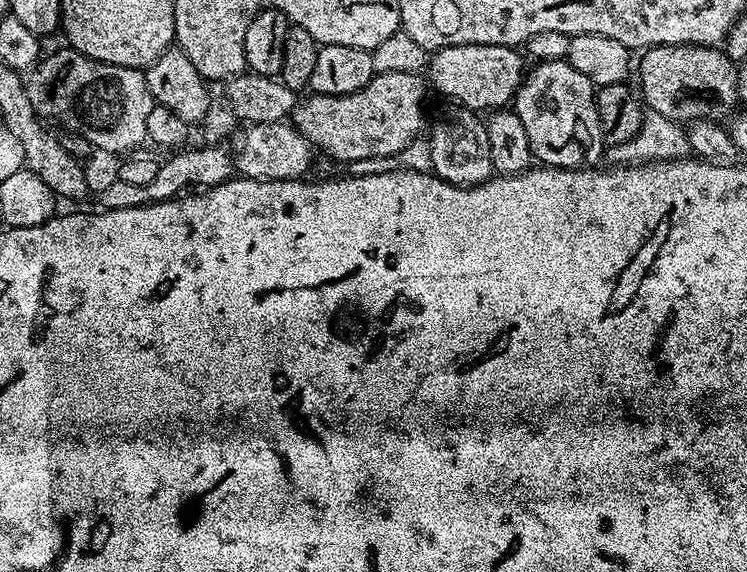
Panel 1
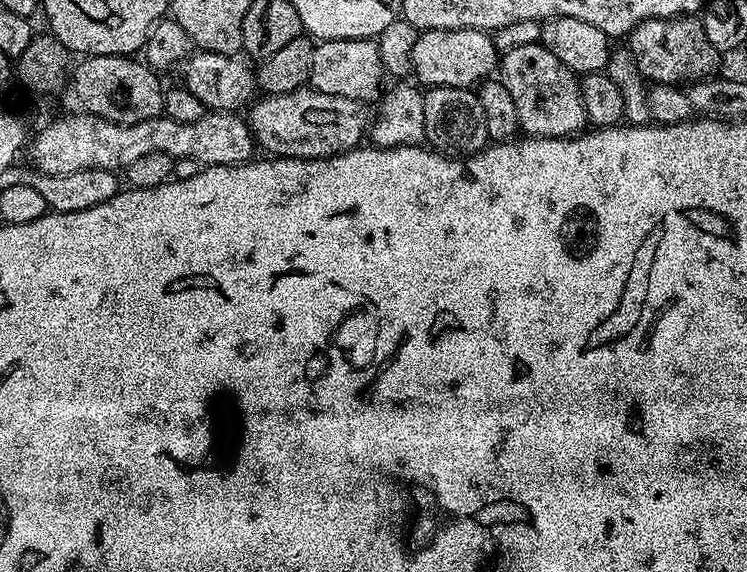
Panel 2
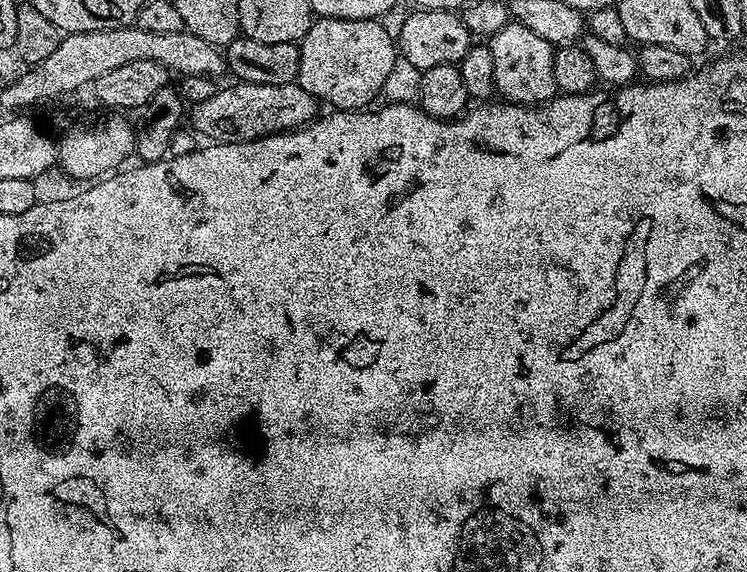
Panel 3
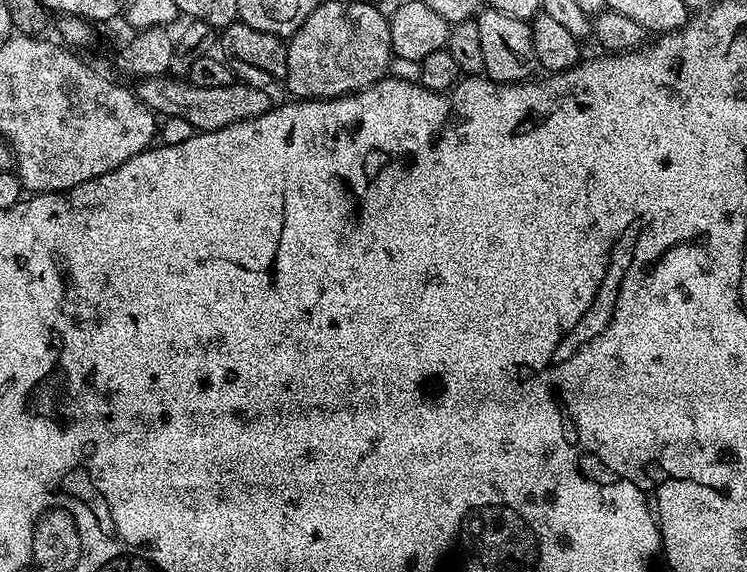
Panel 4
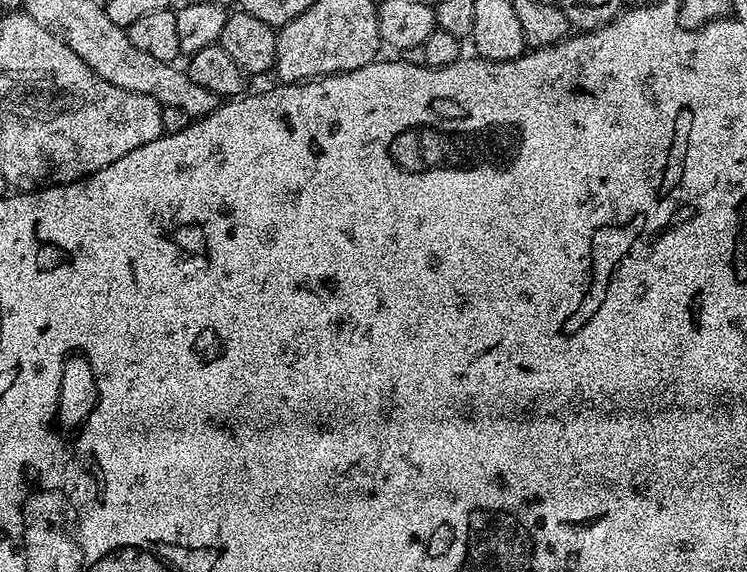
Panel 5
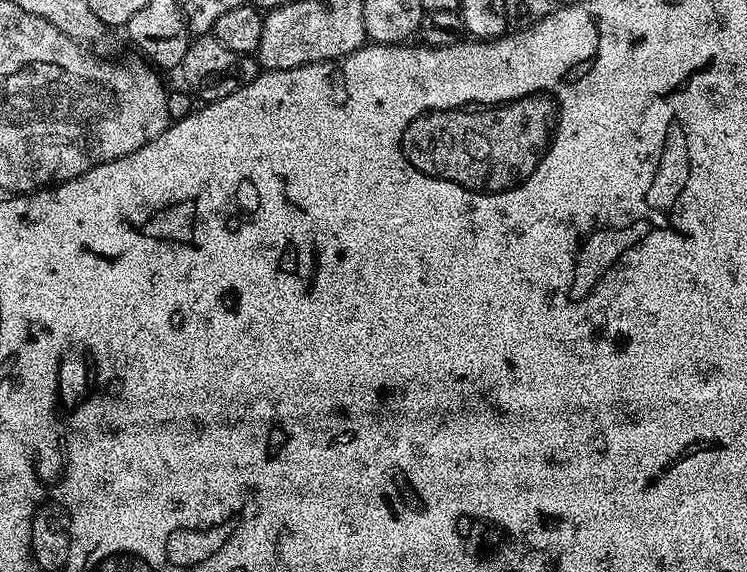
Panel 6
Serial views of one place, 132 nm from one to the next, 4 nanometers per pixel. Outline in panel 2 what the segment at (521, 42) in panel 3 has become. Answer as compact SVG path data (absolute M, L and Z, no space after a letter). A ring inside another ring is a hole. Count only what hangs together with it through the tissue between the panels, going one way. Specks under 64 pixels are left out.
M541 43L518 46L503 53L498 60L498 79L518 109L520 132L529 137L575 136L585 127L584 103L580 97L580 81L570 69Z

